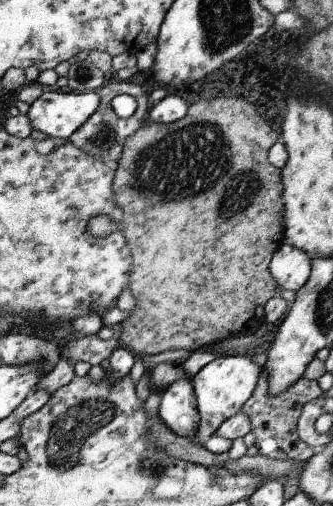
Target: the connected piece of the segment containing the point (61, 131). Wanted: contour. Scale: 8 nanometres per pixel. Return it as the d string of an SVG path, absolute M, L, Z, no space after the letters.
M98 90L80 94L46 91L30 105L27 117L32 129L48 138L69 139L98 110L100 101Z

